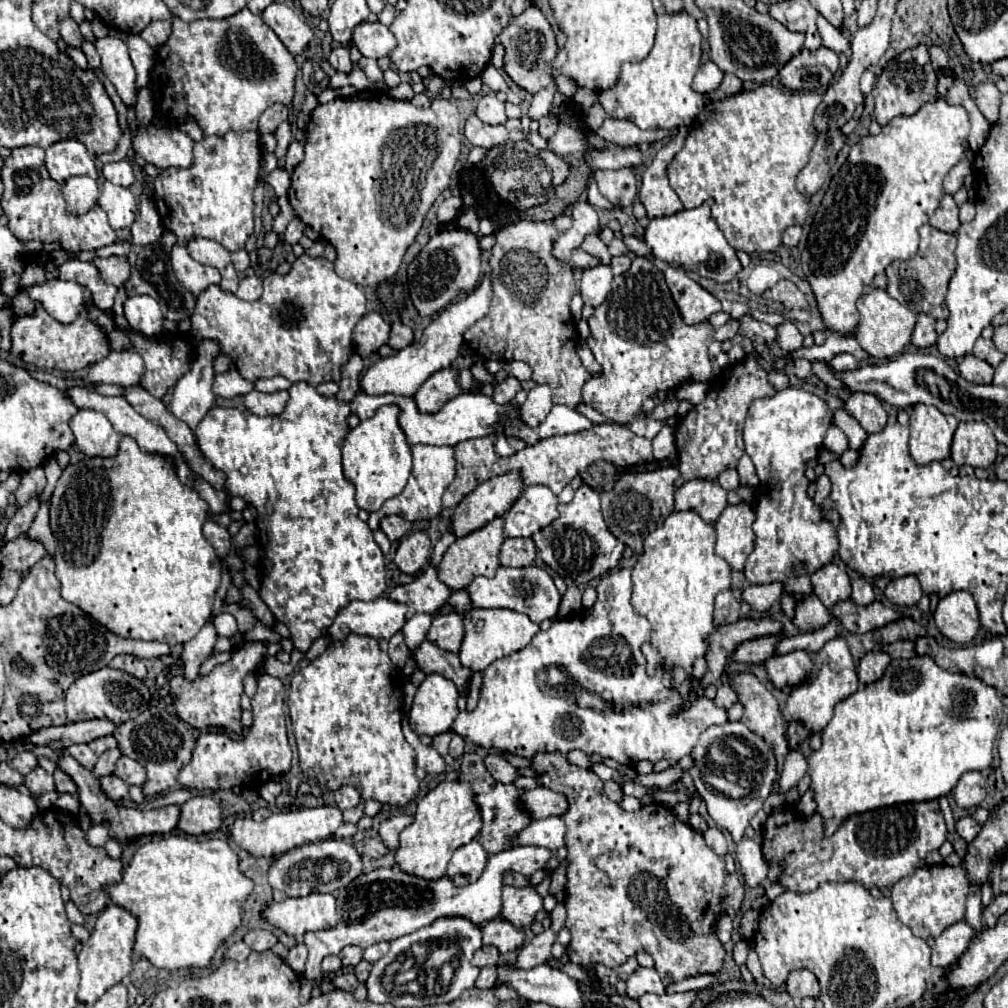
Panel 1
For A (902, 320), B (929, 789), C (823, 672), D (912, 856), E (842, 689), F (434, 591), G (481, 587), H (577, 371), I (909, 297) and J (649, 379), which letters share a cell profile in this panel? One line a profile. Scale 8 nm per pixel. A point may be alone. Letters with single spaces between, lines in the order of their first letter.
A
B
C E
D
F
G
H
I
J

